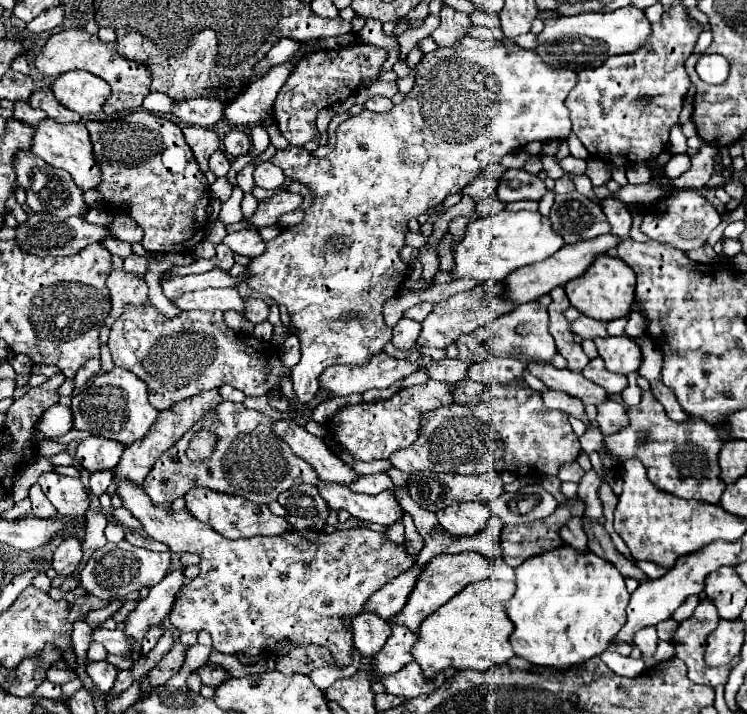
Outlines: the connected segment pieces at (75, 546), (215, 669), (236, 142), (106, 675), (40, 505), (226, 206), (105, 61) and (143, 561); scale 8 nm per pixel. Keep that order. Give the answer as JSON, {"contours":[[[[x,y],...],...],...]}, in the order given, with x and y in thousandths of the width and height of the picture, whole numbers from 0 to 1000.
{"contours":[[[[91,749],[88,755],[83,755],[78,769],[72,772],[70,794],[72,794],[72,800],[78,805],[94,805],[107,791],[110,777],[112,777],[110,758],[104,752],[99,752],[99,749]]],[[[276,929],[273,934],[262,937],[260,943],[268,948],[268,957],[278,959],[278,962],[295,962],[300,954],[308,951],[308,943],[297,931],[289,931],[289,929]]],[[[311,181],[303,192],[300,192],[300,211],[311,220],[321,220],[321,217],[332,217],[335,214],[335,192],[321,183],[321,181]]],[[[118,926],[118,945],[123,948],[123,954],[129,957],[129,962],[142,973],[142,971],[147,971],[150,968],[150,959],[153,959],[153,954],[155,954],[155,943],[158,943],[158,937],[153,934],[153,931],[147,931],[145,926],[129,926],[129,929],[123,929],[123,926]]],[[[46,676],[40,682],[40,702],[43,702],[43,721],[46,724],[64,727],[64,724],[75,721],[75,713],[70,713],[70,704],[59,696],[59,690],[56,690],[56,685],[54,685],[51,676]]],[[[313,262],[313,268],[311,268],[308,279],[305,279],[305,282],[300,282],[300,284],[297,284],[297,290],[295,290],[295,301],[292,301],[292,304],[295,304],[295,310],[300,310],[303,315],[311,315],[311,312],[324,310],[324,298],[321,298],[324,276],[327,276],[324,265],[321,265],[321,262]]],[[[86,41],[80,46],[67,49],[64,57],[56,63],[56,71],[48,77],[46,91],[59,105],[70,108],[78,108],[96,97],[112,97],[145,113],[150,122],[150,133],[139,147],[139,155],[145,161],[185,153],[190,147],[190,139],[201,127],[201,102],[195,94],[161,80],[155,71],[155,60],[137,60],[129,49],[120,52],[112,41]]],[[[166,755],[153,763],[142,761],[131,772],[126,772],[123,780],[118,783],[115,794],[107,803],[107,814],[110,814],[110,822],[120,833],[129,833],[134,839],[150,839],[150,836],[171,833],[177,828],[187,828],[187,822],[209,819],[225,803],[225,794],[228,794],[228,775],[225,772],[209,775],[209,772],[187,769]]]]}

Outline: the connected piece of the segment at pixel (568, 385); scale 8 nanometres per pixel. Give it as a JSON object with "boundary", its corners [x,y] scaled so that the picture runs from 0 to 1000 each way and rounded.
{"boundary":[[[707,508],[704,520],[728,534],[734,545],[755,548],[766,556],[776,556],[782,564],[806,564],[811,559],[809,545],[803,539],[793,539],[779,522],[766,522],[766,517],[744,517],[742,511],[728,508]]]}

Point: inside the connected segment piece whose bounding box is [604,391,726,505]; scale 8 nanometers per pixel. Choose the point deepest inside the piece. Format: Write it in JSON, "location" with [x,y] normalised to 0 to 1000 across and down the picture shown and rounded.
{"location":[913,643]}

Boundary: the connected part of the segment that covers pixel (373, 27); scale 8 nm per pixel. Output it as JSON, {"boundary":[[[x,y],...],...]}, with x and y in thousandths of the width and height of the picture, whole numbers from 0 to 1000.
{"boundary":[[[498,27],[490,29],[490,35],[487,35],[485,43],[479,46],[479,52],[485,55],[485,60],[498,60],[498,63],[511,66],[511,69],[517,69],[517,71],[533,66],[533,57],[530,57],[527,52],[514,49],[511,32],[509,32],[509,29],[498,29]]]}

